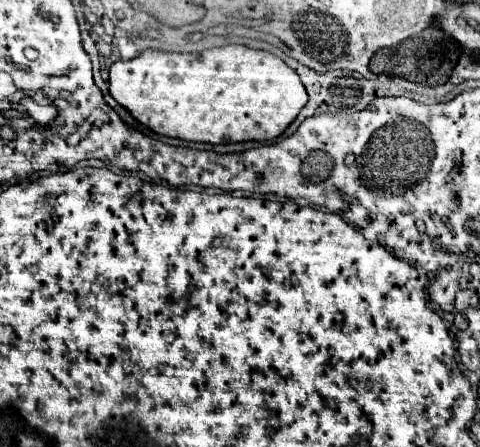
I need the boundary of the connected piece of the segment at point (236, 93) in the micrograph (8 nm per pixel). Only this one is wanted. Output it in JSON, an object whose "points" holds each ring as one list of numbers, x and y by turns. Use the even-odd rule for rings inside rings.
{"points":[[224,45,198,55,144,49,134,59,112,63,108,77,110,95,126,107,142,125,158,135,202,143,268,141,278,137,306,105,308,95,300,77,276,55,246,45]]}

